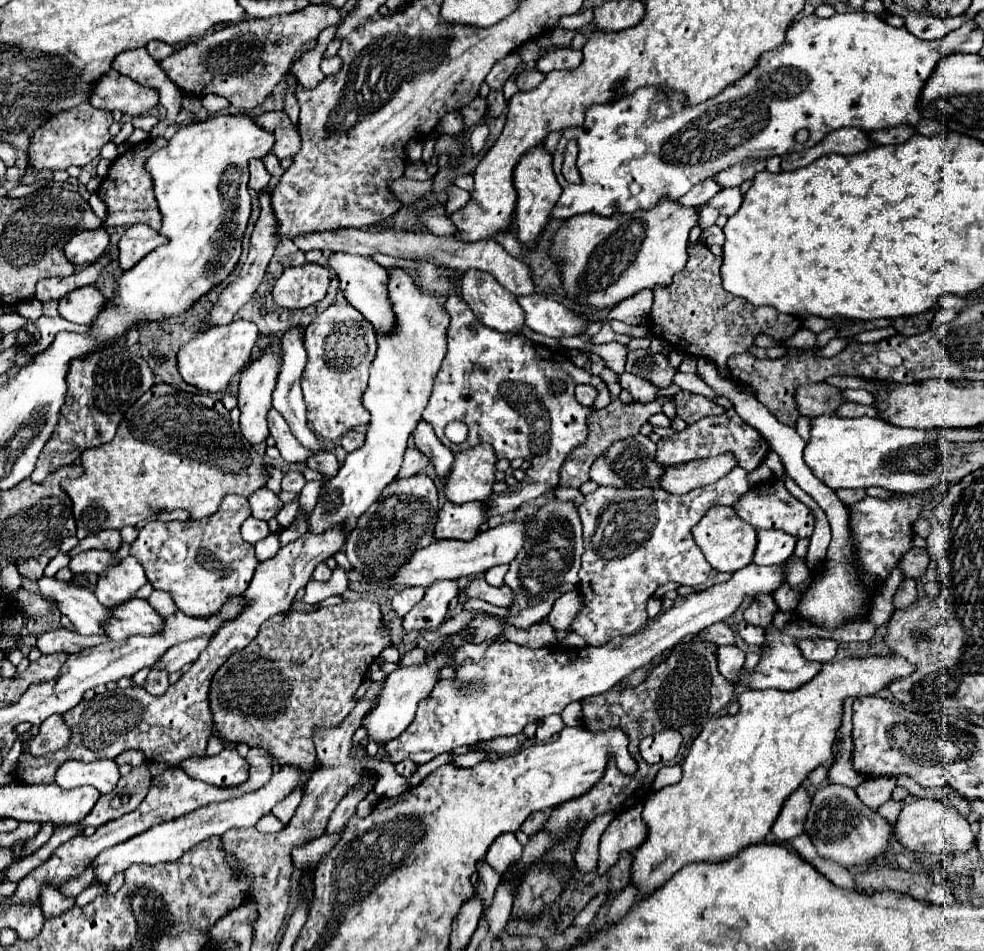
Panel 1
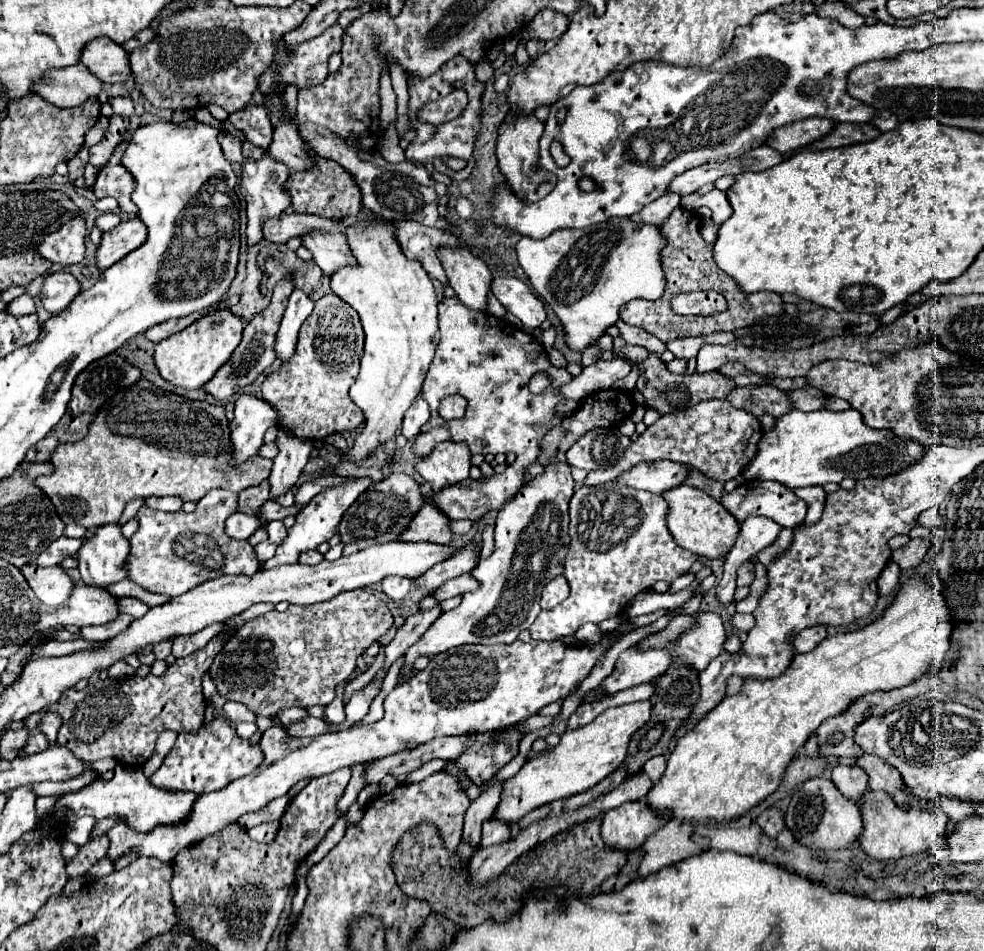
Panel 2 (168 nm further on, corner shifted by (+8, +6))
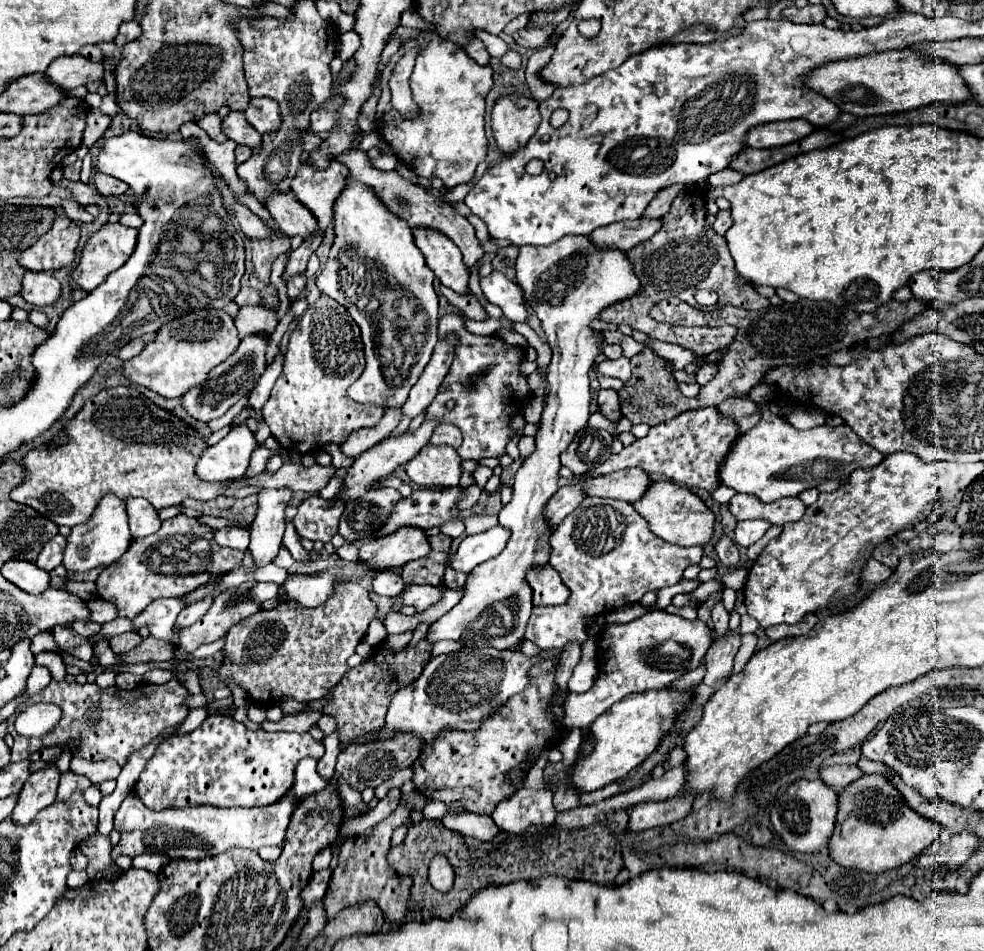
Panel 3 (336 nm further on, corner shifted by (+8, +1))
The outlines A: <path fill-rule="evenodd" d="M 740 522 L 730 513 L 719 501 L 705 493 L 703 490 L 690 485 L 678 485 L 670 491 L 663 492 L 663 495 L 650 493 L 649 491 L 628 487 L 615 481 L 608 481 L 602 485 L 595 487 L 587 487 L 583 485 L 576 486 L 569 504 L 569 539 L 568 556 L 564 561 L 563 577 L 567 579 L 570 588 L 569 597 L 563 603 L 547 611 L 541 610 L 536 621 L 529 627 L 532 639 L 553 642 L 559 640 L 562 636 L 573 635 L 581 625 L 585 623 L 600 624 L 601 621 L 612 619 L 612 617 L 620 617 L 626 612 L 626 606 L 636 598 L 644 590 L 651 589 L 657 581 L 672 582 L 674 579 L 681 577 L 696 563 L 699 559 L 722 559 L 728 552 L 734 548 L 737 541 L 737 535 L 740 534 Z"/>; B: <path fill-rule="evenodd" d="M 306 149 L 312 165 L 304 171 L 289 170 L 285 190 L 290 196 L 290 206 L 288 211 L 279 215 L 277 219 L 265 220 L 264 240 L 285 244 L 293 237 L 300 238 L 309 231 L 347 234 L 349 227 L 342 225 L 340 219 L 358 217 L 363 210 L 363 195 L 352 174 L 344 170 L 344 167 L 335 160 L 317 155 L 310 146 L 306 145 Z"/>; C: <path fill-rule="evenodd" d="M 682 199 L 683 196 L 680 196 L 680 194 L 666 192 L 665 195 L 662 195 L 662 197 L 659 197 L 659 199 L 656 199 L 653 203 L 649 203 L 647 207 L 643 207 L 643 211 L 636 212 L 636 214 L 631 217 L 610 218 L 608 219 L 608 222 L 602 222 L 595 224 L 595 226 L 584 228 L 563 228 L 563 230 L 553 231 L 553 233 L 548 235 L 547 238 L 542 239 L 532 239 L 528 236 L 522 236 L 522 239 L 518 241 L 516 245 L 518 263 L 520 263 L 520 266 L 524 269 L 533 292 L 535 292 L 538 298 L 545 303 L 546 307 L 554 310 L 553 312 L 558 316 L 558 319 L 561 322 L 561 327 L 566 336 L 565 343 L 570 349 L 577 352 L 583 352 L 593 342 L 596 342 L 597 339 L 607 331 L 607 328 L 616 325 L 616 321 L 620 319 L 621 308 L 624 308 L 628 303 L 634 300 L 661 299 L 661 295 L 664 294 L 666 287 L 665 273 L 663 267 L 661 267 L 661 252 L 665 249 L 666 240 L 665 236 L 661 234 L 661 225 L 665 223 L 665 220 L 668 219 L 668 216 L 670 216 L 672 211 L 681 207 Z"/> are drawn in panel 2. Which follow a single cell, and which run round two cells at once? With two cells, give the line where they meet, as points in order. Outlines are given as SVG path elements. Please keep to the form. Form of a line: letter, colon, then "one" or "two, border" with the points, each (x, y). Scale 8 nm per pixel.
A: two, border (663, 495), (668, 505), (666, 524), (671, 536), (681, 546), (691, 550), (700, 558)
B: two, border (288, 211), (319, 214), (339, 220)
C: two, border (630, 218), (642, 224), (648, 223), (660, 226)

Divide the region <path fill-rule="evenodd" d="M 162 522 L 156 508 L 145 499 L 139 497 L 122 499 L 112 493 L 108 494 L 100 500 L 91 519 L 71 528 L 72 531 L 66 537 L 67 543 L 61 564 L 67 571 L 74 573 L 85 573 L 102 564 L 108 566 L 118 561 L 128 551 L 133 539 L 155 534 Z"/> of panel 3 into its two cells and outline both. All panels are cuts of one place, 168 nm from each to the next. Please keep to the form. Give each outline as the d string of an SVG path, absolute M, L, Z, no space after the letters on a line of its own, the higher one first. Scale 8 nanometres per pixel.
M112 493L100 500L91 519L84 524L73 526L71 530L69 536L66 537L67 543L61 564L67 571L74 573L85 573L102 564L108 566L115 563L128 551L133 542L125 499L118 498Z
M128 497L125 503L133 539L145 538L158 531L163 521L160 520L156 508L149 502L139 497Z

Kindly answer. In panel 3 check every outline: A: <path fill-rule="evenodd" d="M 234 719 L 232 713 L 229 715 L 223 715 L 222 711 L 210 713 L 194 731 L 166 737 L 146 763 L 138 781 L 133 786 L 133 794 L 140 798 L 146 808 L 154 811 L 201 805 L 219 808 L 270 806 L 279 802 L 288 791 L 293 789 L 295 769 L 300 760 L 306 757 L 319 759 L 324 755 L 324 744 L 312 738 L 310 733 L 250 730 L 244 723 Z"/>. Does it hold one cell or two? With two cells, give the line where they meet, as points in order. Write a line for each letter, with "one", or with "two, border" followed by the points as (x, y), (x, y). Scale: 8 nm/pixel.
A: one

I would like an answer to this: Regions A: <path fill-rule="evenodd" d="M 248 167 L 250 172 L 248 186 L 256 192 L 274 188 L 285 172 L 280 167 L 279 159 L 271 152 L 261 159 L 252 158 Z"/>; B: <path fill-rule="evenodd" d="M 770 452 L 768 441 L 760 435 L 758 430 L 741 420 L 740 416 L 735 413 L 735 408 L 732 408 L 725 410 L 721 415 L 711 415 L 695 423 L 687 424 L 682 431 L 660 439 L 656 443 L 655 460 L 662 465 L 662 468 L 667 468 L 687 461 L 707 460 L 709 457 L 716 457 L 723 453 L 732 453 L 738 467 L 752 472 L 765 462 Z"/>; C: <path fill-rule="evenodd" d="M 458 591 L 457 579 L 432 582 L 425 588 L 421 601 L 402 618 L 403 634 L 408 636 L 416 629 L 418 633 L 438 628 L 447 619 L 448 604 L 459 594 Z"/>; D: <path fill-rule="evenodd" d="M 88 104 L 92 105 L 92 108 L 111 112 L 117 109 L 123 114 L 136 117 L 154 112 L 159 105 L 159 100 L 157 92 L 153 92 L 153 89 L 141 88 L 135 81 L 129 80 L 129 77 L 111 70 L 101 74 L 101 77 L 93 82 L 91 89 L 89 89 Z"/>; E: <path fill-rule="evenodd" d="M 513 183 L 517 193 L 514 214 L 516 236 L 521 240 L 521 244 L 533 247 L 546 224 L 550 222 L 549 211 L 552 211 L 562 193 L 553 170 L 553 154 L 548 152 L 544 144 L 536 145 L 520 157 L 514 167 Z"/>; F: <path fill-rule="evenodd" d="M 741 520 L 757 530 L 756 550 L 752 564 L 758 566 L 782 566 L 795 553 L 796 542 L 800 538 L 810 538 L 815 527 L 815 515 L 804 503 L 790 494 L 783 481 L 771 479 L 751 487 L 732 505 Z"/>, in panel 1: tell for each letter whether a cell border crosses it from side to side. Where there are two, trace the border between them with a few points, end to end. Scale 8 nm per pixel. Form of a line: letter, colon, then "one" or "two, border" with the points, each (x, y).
A: two, border (261, 159), (263, 167), (270, 176), (269, 187)
B: one
C: one
D: one
E: one
F: two, border (757, 530), (760, 527), (777, 528), (792, 534), (797, 539)

